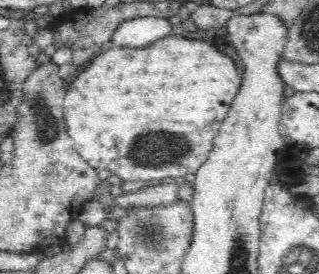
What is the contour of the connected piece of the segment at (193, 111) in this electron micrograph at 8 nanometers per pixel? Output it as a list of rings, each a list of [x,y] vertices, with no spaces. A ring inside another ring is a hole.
[[[171,36],[160,39],[147,47],[118,46],[102,51],[87,63],[88,67],[69,83],[68,91],[66,91],[63,101],[63,114],[66,119],[65,130],[70,136],[73,149],[82,157],[85,164],[90,165],[95,171],[108,170],[112,174],[126,181],[143,180],[148,184],[154,179],[164,179],[166,177],[177,178],[196,174],[196,171],[206,162],[210,155],[213,135],[218,131],[232,97],[236,95],[240,83],[242,83],[241,75],[234,67],[234,61],[230,57],[226,57],[224,53],[220,53],[217,48],[210,45],[206,41],[200,39],[186,39],[183,36]]]

